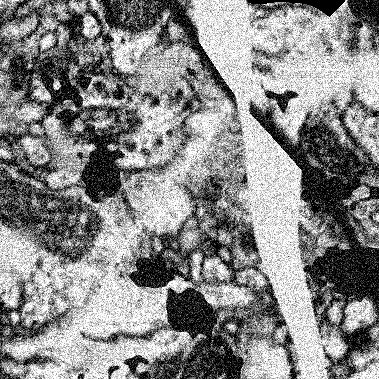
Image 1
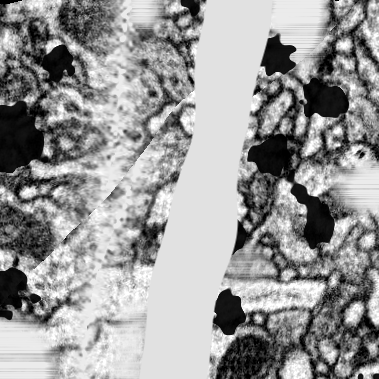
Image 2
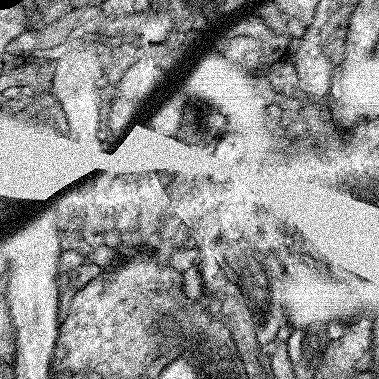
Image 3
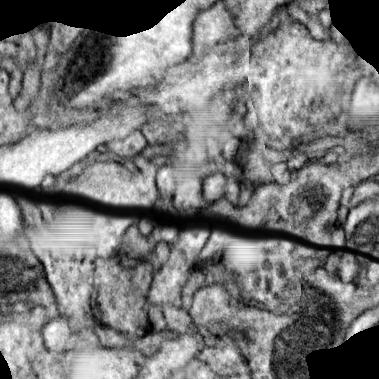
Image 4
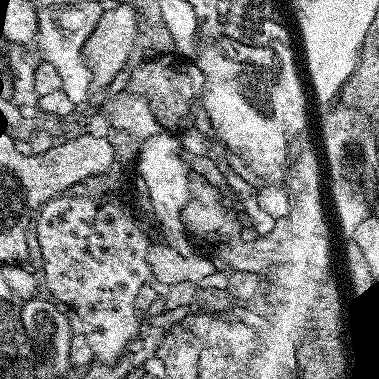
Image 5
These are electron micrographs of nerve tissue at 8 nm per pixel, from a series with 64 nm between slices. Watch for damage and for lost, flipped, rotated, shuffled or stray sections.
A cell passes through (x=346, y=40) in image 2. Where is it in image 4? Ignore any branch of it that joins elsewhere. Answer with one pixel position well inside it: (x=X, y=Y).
(x=106, y=336)

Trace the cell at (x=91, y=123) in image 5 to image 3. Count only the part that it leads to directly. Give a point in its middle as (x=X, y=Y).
(x=285, y=81)

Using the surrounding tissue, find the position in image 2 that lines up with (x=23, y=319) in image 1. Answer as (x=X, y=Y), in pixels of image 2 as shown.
(x=36, y=310)

